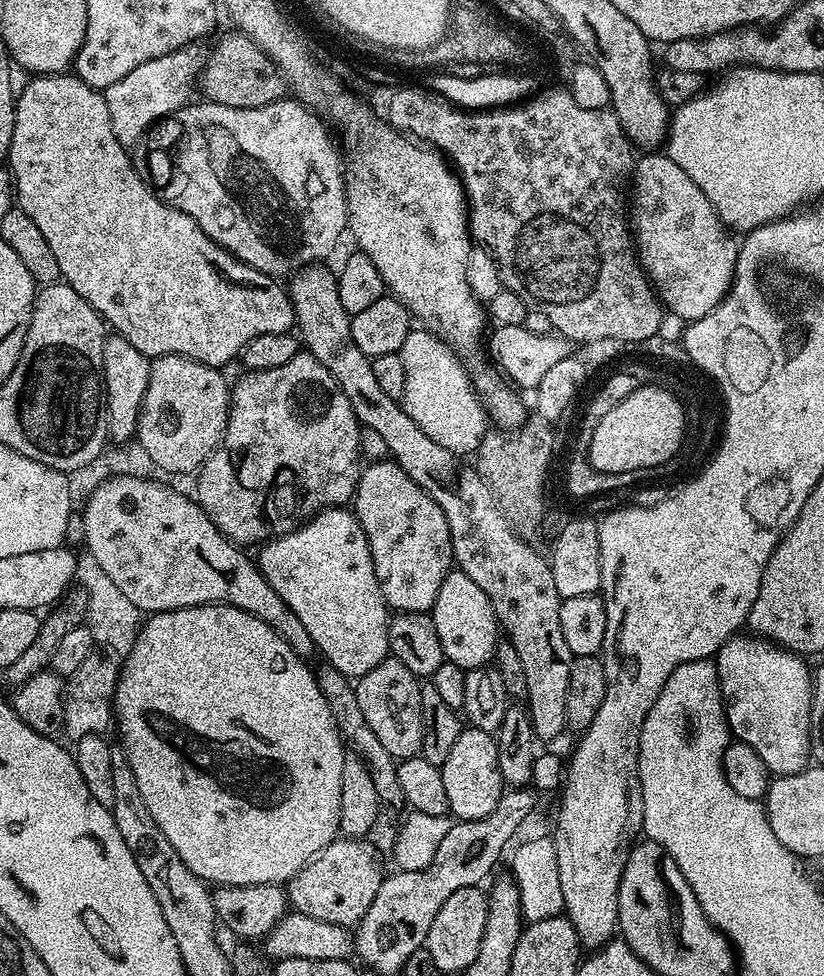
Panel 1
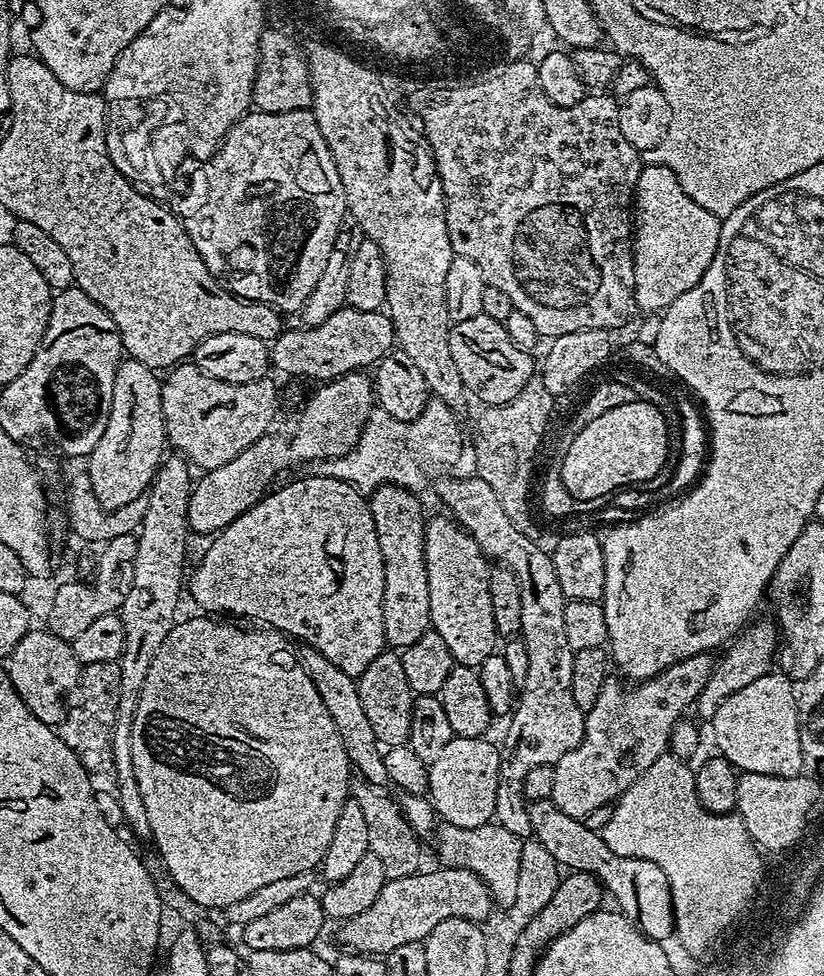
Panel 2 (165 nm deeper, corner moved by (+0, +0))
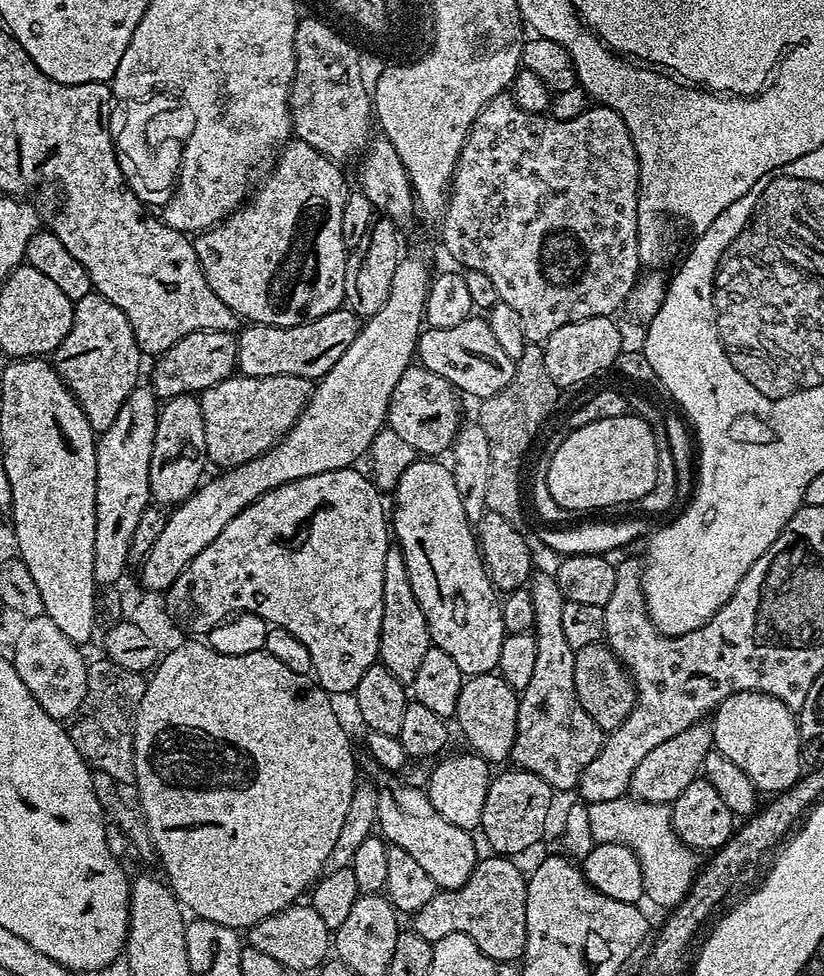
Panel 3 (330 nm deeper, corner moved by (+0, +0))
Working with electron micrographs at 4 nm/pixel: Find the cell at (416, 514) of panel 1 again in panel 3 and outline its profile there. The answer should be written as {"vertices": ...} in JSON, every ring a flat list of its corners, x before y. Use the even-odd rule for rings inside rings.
{"vertices":[[389,546,386,550,386,566,382,566,382,630,380,631,379,663,394,674,405,685,411,685,414,674,418,674,418,665,428,648,433,647,430,630,426,626,426,614,414,598,414,589,410,587,410,574,406,558,402,558,399,546]]}

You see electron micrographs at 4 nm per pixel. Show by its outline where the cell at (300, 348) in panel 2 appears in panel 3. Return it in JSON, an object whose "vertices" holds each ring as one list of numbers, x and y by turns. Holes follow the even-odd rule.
{"vertices":[[341,306,330,314,304,324,279,328,269,324,253,324,239,329,236,336,236,366,241,376,270,378,271,376,297,376,313,382,332,369,334,362,346,354,350,342,358,338,361,317,351,308]]}

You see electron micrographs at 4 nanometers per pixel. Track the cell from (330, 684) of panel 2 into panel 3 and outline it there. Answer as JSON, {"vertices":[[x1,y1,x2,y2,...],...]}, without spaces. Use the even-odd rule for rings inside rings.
{"vertices":[[388,784,378,791,378,832,389,845,406,850,426,874,434,878,437,889,449,892,462,886,472,877,478,859,472,832,446,822,434,806,430,806,427,791,411,788,408,784]]}

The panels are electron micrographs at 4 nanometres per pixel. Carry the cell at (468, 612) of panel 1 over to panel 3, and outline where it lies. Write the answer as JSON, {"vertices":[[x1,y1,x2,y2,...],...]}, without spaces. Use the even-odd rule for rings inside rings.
{"vertices":[[418,458,406,466,394,489,396,505,390,508,390,528,395,543,402,550,402,558,406,558,410,587,414,589,414,598,418,598,418,606,422,606,422,614,426,614,426,626,433,645,446,650,467,678,496,672,500,667,498,654,502,654,506,635,500,613,502,600,484,569,474,525,466,518,466,510,462,510,462,498,458,498,452,469,447,463,440,462,436,458]]}

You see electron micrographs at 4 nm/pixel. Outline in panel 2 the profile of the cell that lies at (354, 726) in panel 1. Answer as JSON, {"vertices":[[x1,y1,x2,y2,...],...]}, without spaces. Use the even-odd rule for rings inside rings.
{"vertices":[[356,778,350,784,351,799,362,806,362,815,366,817,366,827,370,846,368,850,382,861,382,870,386,870,386,880,394,878,406,878,410,874,421,871,420,864,420,844,421,837,417,836,416,831,406,822,404,811,400,809,400,801,383,784,371,784,363,778]]}

